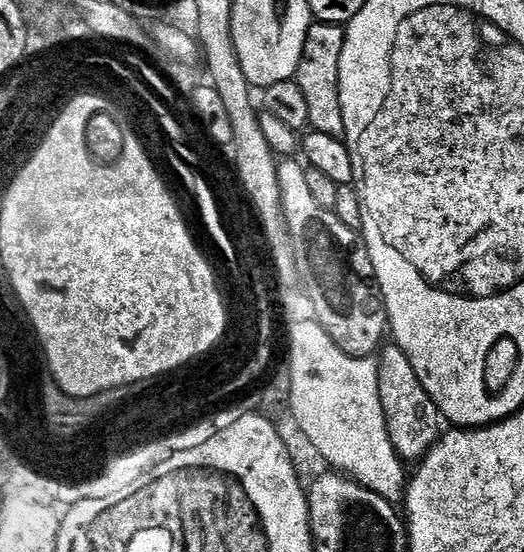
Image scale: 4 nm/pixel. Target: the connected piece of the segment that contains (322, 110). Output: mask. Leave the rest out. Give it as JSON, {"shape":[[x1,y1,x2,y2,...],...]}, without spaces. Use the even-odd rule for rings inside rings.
{"shape":[[311,23,296,71,296,84,305,100,311,129,336,139,343,139,346,132,340,113,338,92,339,60,342,59,345,40,346,33,343,27]]}

